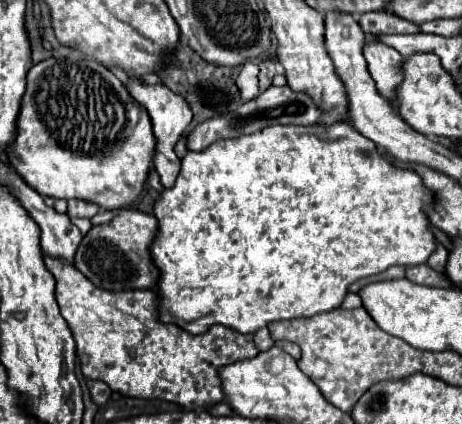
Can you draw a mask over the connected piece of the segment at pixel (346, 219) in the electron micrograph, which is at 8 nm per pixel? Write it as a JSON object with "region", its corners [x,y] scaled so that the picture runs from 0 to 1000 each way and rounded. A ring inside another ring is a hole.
{"region":[[[729,288],[712,302],[699,297],[578,297],[548,316],[517,325],[470,330],[439,358],[405,358],[392,382],[392,406],[370,448],[353,448],[331,481],[340,514],[340,552],[323,580],[327,613],[344,637],[340,703],[344,703],[344,759],[379,764],[409,788],[444,788],[461,764],[478,764],[517,788],[543,788],[574,774],[595,755],[630,755],[682,745],[734,726],[760,665],[794,651],[833,642],[842,627],[894,627],[916,623],[942,590],[942,561],[929,542],[929,514],[920,514],[916,486],[937,476],[933,453],[916,439],[911,420],[890,401],[855,396],[829,363],[816,358],[812,340],[777,316],[755,288]]]}

